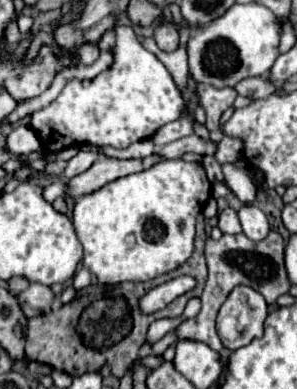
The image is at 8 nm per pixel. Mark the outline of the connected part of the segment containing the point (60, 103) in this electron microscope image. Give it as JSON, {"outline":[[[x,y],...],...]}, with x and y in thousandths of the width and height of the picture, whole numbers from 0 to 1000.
{"outline":[[[394,69],[394,105],[387,105],[387,157],[367,177],[340,183],[300,224],[273,224],[266,203],[232,203],[226,219],[212,224],[212,234],[199,239],[199,249],[185,260],[172,260],[158,275],[118,285],[98,306],[104,332],[125,337],[145,378],[158,388],[205,388],[219,378],[239,373],[279,373],[279,368],[306,368],[306,373],[333,373],[333,378],[387,378],[387,383],[421,383],[455,362],[475,357],[502,357],[515,352],[515,342],[549,326],[556,316],[576,316],[589,306],[603,306],[630,280],[663,280],[677,270],[670,244],[643,239],[643,254],[623,260],[603,224],[589,219],[576,188],[556,177],[556,167],[508,136],[495,131],[461,90],[448,85],[441,69]]]}

